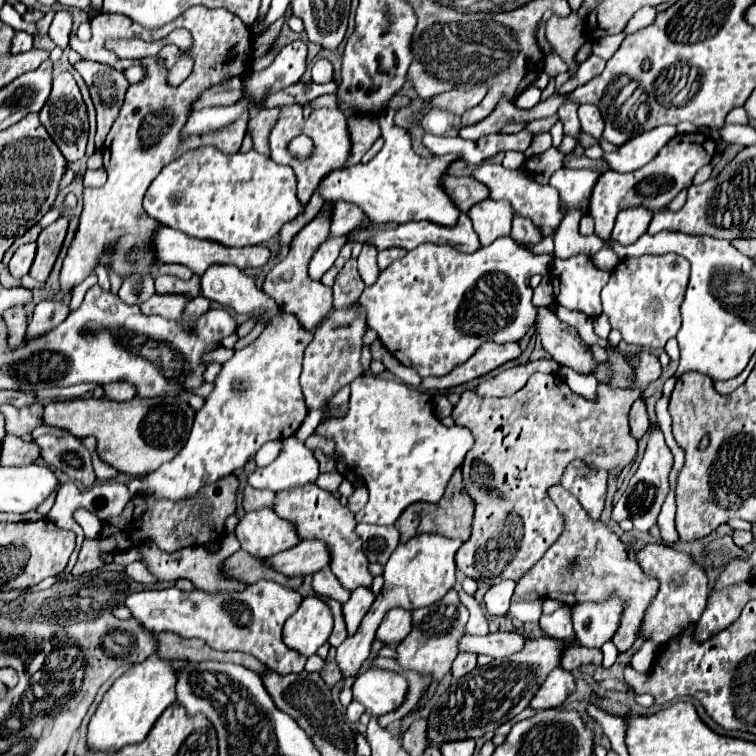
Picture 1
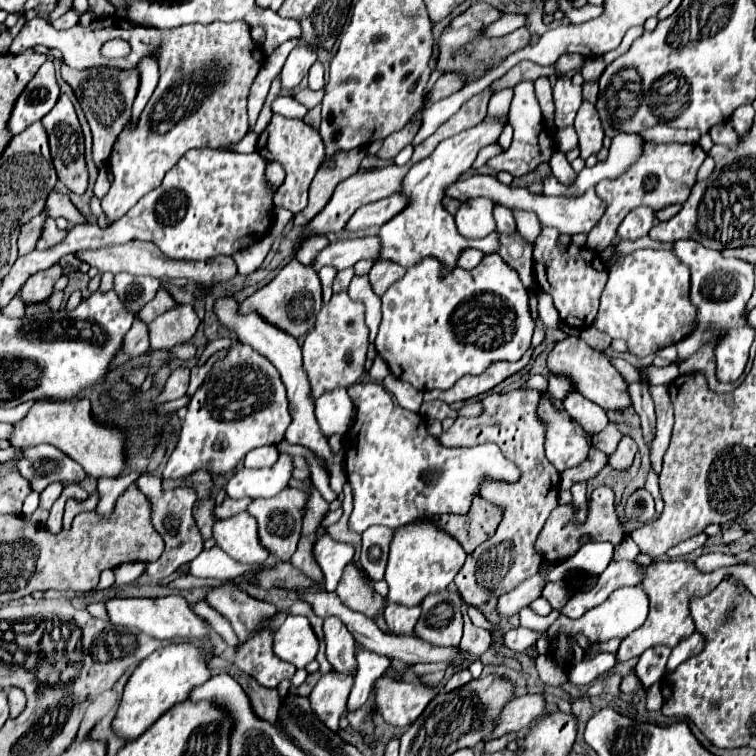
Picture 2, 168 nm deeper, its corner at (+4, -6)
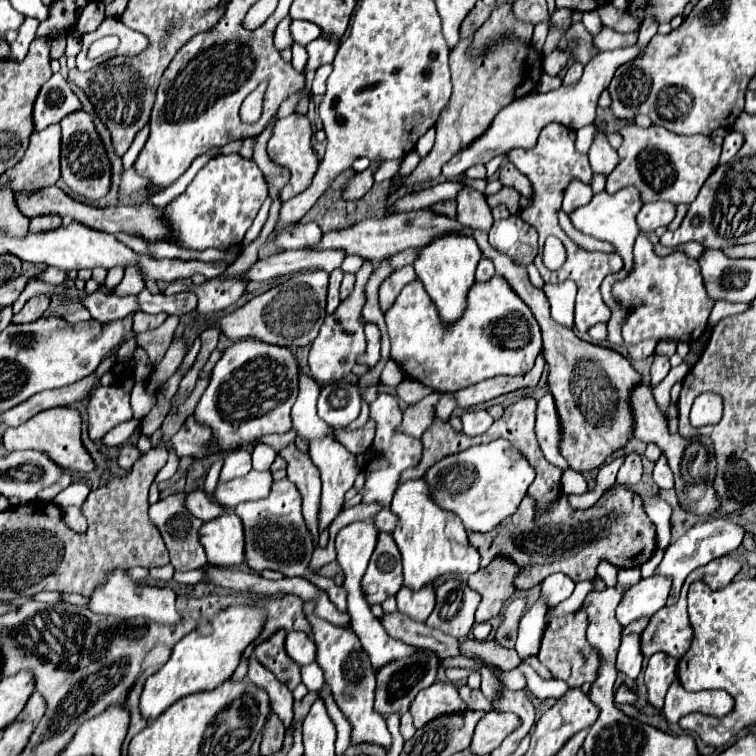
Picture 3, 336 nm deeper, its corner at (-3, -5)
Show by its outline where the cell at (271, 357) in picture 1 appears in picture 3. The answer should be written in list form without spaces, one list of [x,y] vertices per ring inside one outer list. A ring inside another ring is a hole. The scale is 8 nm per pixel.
[[[253,338],[235,342],[223,352],[221,360],[215,364],[209,386],[203,392],[193,416],[201,426],[213,428],[213,442],[219,446],[217,454],[229,454],[241,446],[255,446],[259,438],[267,434],[275,434],[275,432],[283,434],[291,430],[289,414],[297,398],[297,380],[299,380],[299,364],[289,348],[273,346]]]

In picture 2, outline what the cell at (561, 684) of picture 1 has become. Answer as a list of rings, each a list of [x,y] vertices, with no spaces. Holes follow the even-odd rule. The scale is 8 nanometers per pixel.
[[[540,695],[516,697],[504,705],[504,711],[500,711],[500,719],[496,719],[496,731],[492,731],[492,735],[488,735],[486,741],[498,739],[510,731],[520,731],[522,727],[528,727],[542,713],[544,713],[544,699]]]

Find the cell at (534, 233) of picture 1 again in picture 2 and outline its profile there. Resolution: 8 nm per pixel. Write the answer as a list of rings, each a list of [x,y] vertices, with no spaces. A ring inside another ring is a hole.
[[[496,205],[494,207],[494,221],[496,221],[496,231],[498,233],[504,233],[504,235],[510,235],[516,231],[516,223],[514,223],[514,217],[512,217],[512,211],[504,205]]]

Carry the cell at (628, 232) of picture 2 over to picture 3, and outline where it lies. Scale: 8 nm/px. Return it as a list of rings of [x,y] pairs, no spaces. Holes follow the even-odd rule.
[[[651,202],[643,204],[643,208],[637,214],[637,226],[643,234],[653,232],[659,226],[671,224],[675,218],[675,206],[671,202]]]

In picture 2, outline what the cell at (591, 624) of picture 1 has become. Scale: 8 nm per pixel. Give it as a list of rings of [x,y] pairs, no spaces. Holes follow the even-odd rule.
[[[620,587],[602,605],[586,611],[580,619],[568,619],[568,617],[560,615],[550,625],[548,635],[556,637],[560,631],[564,631],[568,635],[574,635],[574,633],[582,631],[590,641],[602,643],[602,641],[608,641],[608,639],[614,639],[614,637],[630,635],[634,629],[638,629],[646,621],[646,617],[648,617],[648,595],[644,593],[644,589],[640,589],[640,587]]]

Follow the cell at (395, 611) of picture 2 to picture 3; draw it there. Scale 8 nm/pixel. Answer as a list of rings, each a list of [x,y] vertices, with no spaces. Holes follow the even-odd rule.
[[[425,586],[423,590],[407,590],[401,588],[397,592],[397,610],[401,614],[407,614],[411,620],[425,622],[435,606],[435,590],[433,586]]]

